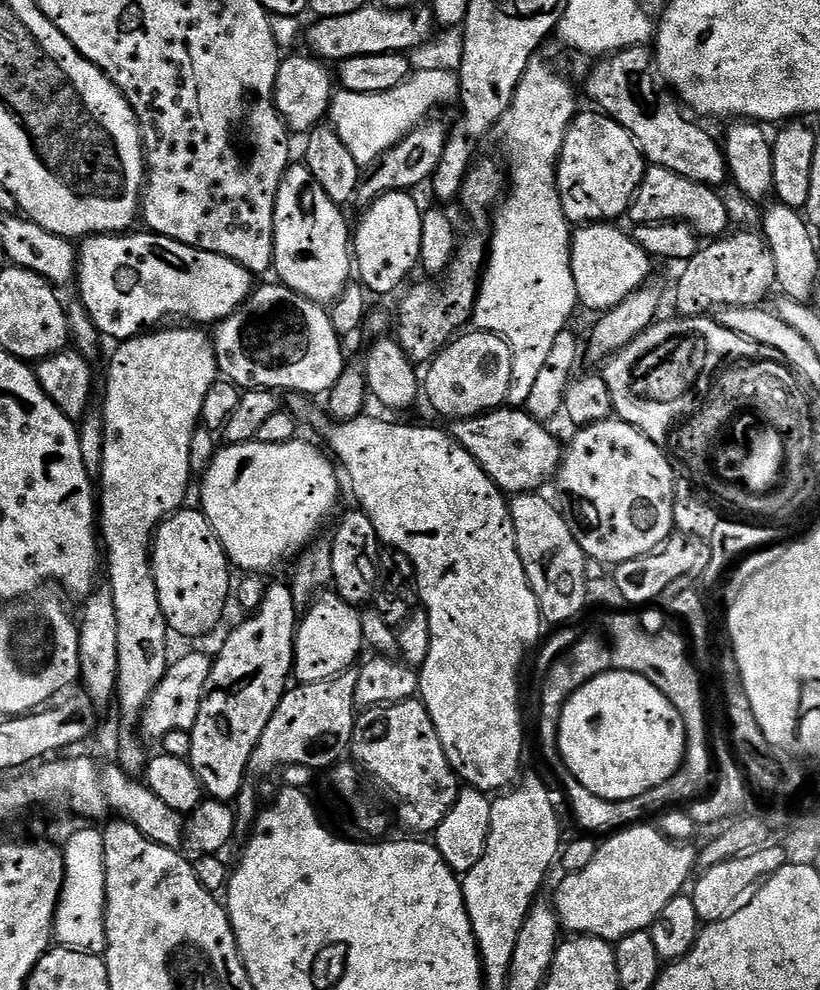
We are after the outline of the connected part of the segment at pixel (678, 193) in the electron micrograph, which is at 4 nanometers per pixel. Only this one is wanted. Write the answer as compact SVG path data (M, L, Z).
M649 167L645 171L642 182L632 198L632 207L628 209L626 216L627 219L632 219L633 225L661 222L690 224L700 238L719 238L730 228L726 206L717 189L690 182L690 178L682 178L665 168Z

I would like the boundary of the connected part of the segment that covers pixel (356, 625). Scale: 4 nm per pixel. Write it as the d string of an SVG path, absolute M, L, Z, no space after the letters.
M321 595L303 613L296 629L294 676L301 684L328 680L340 672L349 671L361 659L360 648L365 647L360 612L340 596L326 595Z

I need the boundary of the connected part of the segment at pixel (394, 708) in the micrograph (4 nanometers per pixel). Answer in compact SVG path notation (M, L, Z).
M416 698L403 700L397 704L381 704L379 708L363 709L356 718L350 756L369 777L377 776L396 795L396 816L412 834L435 833L442 818L446 818L446 814L454 806L456 795L462 787L456 771L446 758L446 750L442 750L438 730L434 730L434 722L426 706Z

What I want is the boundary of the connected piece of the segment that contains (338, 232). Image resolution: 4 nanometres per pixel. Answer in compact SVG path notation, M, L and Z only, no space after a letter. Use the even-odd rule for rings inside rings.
M302 162L289 163L284 177L280 179L274 206L274 272L280 275L277 276L279 283L321 306L331 305L337 300L354 276L354 256L350 251L350 224L344 221L340 212L343 212L341 205L334 203L326 194L326 190L318 186L314 174L310 174L307 166Z

